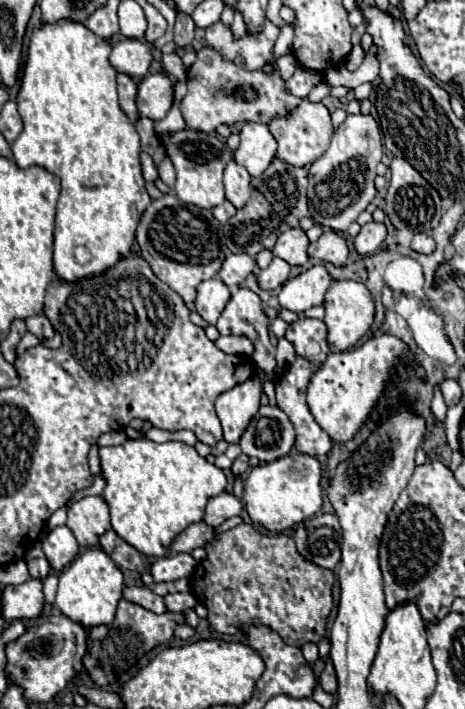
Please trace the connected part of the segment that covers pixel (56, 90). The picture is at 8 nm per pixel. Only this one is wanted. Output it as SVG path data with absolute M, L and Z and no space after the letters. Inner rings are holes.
M61 19L59 23L43 25L31 35L29 57L17 95L25 129L11 145L13 161L19 169L37 165L61 179L61 197L55 219L53 271L59 281L67 283L103 275L125 255L131 255L137 223L151 203L151 197L145 191L145 179L141 175L139 135L133 123L121 113L115 83L117 73L109 63L109 53L109 41L99 39L83 23Z

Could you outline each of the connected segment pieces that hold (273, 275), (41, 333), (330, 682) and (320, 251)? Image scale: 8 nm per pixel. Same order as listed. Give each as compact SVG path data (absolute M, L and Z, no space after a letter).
M273 257L271 265L263 271L259 271L257 275L257 281L259 281L259 287L265 289L265 291L273 291L273 289L279 289L287 279L289 279L289 263L279 259L279 257Z
M41 313L41 315L33 315L33 317L27 317L25 323L27 323L27 329L29 329L35 337L39 337L39 339L51 339L53 333L55 333L51 321L49 321L43 313Z
M327 659L325 663L325 669L321 673L321 687L327 691L327 693L335 693L337 691L337 677L335 677L335 669L333 669L333 663Z
M325 229L323 235L319 237L319 241L309 245L307 253L313 259L319 259L323 263L331 263L335 267L341 267L347 261L349 249L347 249L345 239L341 239L333 229Z

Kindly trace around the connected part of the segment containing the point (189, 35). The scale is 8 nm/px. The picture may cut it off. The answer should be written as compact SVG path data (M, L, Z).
M177 13L177 23L175 23L175 45L179 49L185 49L191 45L195 37L195 25L193 19L187 13Z

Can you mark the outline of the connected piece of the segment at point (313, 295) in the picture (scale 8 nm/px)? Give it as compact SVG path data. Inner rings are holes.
M315 265L305 273L289 279L279 291L279 305L283 309L303 313L313 305L323 303L323 295L331 285L331 277L323 265Z

